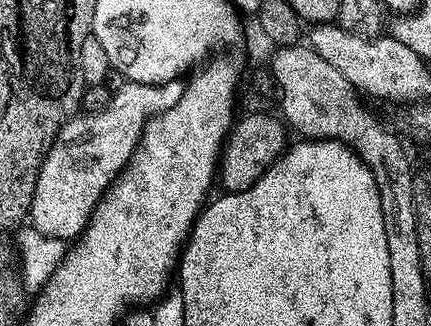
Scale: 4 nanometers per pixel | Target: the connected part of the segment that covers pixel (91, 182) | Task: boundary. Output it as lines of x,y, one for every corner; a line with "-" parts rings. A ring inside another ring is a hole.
178,79
164,84
133,84
124,82
111,94
109,106
103,113
95,115
76,114
63,125
55,141
47,149
39,177
35,183
35,193
29,213
29,224
43,235
52,236
66,242
74,241
83,235
87,223
91,221
93,210
103,198
103,193
111,187
116,176
131,160
136,146
143,138
149,121
160,112
167,112
183,96
184,85

